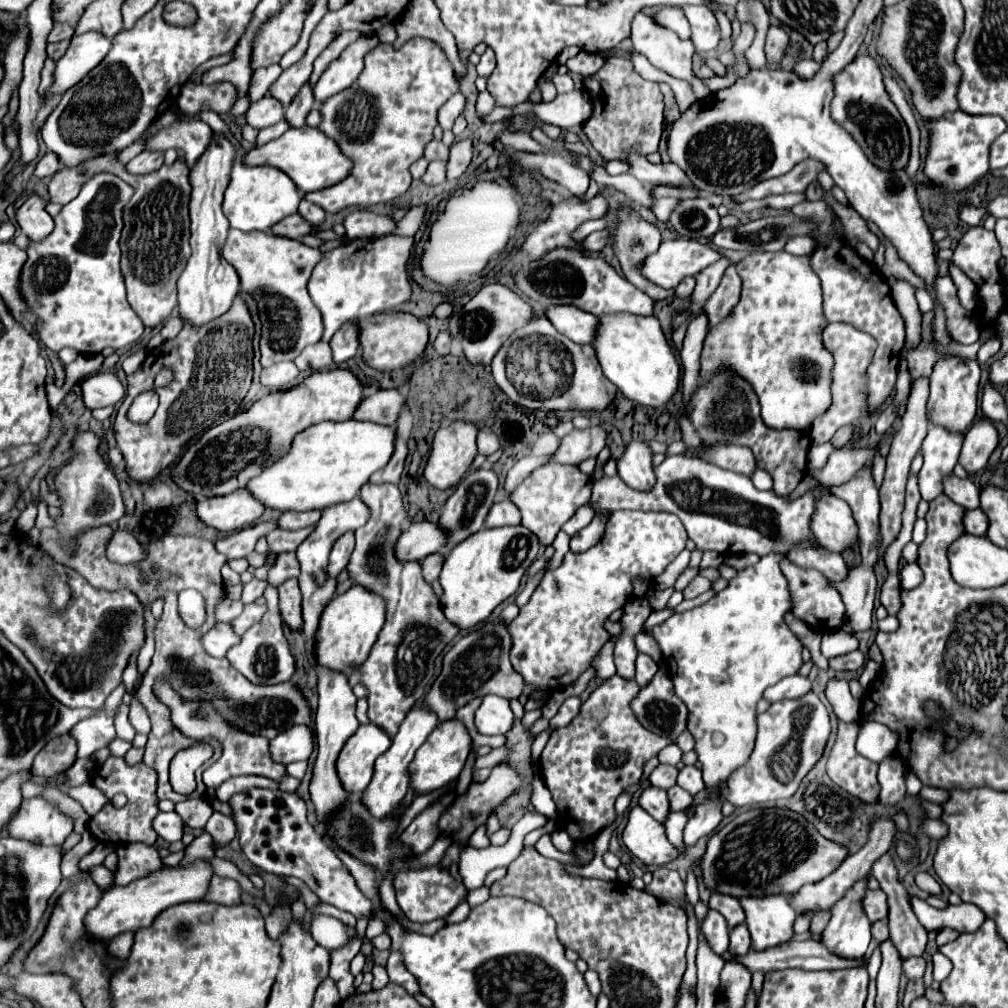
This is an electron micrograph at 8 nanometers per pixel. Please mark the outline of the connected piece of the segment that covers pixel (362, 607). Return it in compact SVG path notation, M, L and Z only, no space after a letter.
M353 584L345 594L331 598L325 606L319 628L315 634L315 660L319 666L331 668L333 672L349 672L353 666L363 664L377 640L377 634L385 622L385 602L371 592L365 592L359 584Z

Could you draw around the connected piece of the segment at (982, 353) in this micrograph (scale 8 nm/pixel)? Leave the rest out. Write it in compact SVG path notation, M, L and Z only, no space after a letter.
M995 340L985 342L985 344L981 346L977 358L981 358L981 364L987 364L987 362L989 362L989 360L999 352L999 350L1001 350L1001 342L995 342Z

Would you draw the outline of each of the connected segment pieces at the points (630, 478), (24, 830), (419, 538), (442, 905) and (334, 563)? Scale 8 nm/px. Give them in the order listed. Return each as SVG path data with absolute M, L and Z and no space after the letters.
M629 442L623 456L617 460L617 472L625 484L637 490L649 490L653 486L653 466L651 450L647 442Z
M41 798L23 800L19 814L7 824L10 835L37 846L61 846L73 832L69 816Z
M413 522L397 542L397 552L405 560L423 560L425 556L439 552L447 546L449 534L439 528L439 522Z
M439 866L427 868L427 870L411 870L411 872L401 872L395 876L393 888L397 892L397 904L401 906L403 914L407 920L417 922L417 924L427 924L437 918L447 918L449 912L465 898L467 890L461 882L453 880L447 870L441 870Z
M345 532L345 536L341 536L341 540L337 540L337 544L333 544L333 552L329 554L329 566L327 566L329 578L337 578L341 574L341 570L345 568L345 564L349 564L353 544L355 544L353 532Z

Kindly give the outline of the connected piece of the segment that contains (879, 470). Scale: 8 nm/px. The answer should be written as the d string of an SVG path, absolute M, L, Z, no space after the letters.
M877 446L877 464L873 464L873 480L875 480L877 488L881 488L881 484L883 484L883 474L885 474L885 458L881 456L879 446Z

